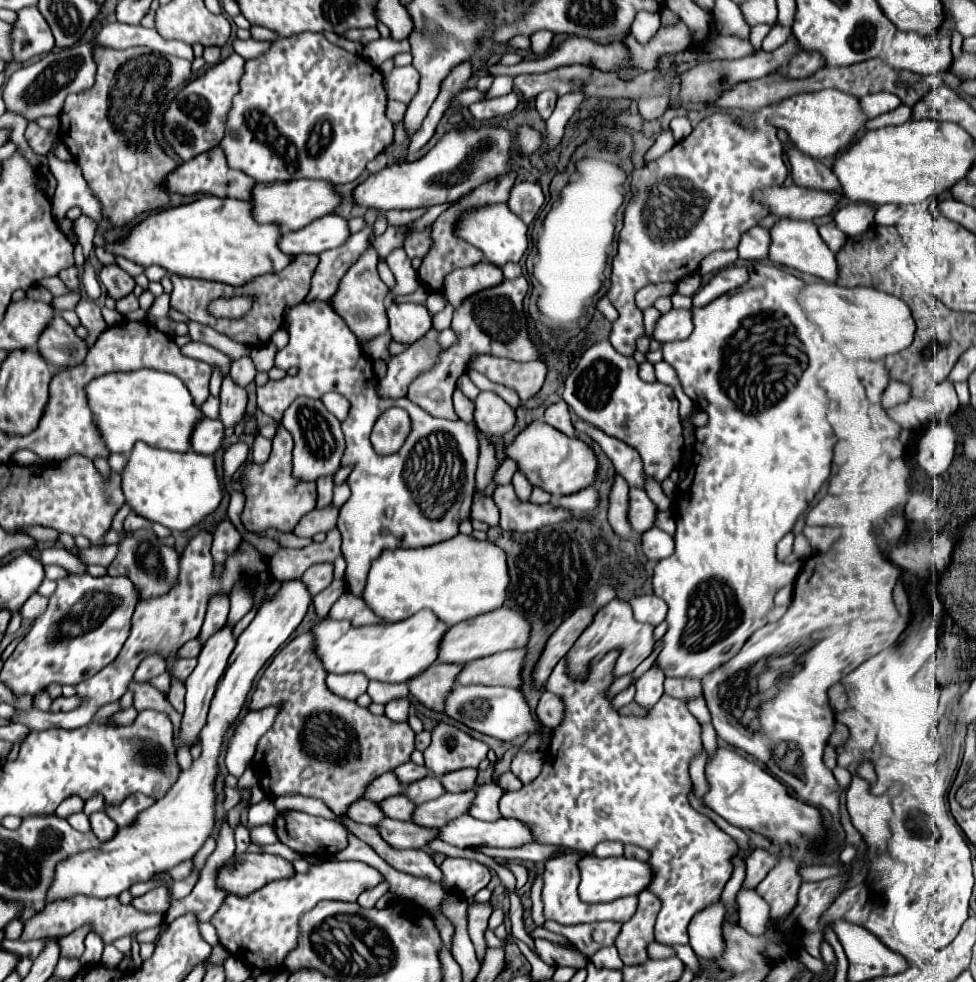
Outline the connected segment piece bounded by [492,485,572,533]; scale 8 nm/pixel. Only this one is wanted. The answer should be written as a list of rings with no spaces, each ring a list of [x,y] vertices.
[[[502,485],[494,491],[492,495],[494,503],[500,509],[500,527],[508,531],[536,531],[544,525],[554,525],[560,523],[568,517],[572,517],[564,509],[554,509],[550,503],[548,505],[532,505],[532,503],[522,503],[512,485]]]

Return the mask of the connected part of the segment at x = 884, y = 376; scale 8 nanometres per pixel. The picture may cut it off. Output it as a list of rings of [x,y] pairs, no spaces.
[[[860,361],[858,375],[866,389],[868,403],[878,403],[890,381],[890,375],[888,375],[884,363],[882,361]]]

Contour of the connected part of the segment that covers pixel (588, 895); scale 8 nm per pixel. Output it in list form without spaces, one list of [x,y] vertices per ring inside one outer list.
[[[582,855],[578,861],[578,869],[580,869],[578,895],[586,903],[606,903],[618,897],[638,895],[640,891],[648,887],[650,877],[652,877],[652,869],[646,863],[636,861],[636,859],[626,859],[626,857],[600,859],[596,855]]]

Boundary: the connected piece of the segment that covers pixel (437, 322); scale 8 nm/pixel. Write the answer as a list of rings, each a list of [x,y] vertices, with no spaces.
[[[447,301],[446,307],[442,312],[433,315],[433,327],[440,332],[449,328],[453,315],[453,307]]]

